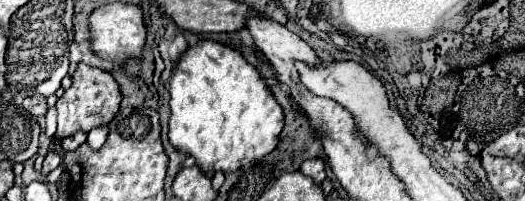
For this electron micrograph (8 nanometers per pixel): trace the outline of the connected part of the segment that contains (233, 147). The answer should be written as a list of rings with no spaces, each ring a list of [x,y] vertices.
[[[210,39],[198,41],[198,45],[188,47],[180,57],[176,71],[170,77],[170,111],[170,143],[178,151],[192,155],[196,159],[196,165],[204,173],[232,173],[242,169],[246,163],[264,159],[276,149],[280,131],[284,127],[282,109],[268,91],[258,71],[248,65],[238,51]]]

